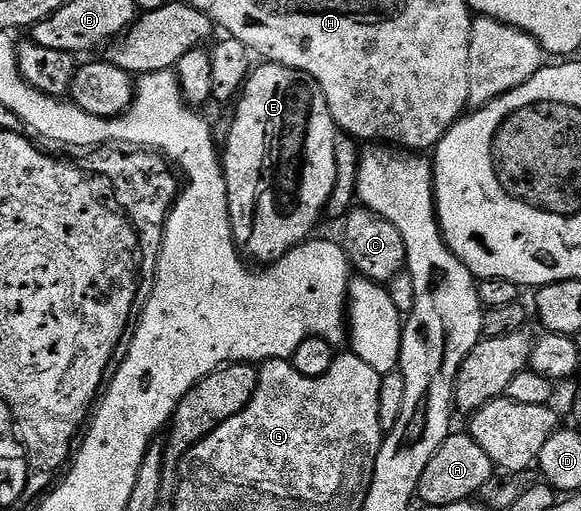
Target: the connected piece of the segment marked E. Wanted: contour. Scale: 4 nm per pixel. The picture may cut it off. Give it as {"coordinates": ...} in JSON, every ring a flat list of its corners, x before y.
{"coordinates":[[262,62,260,65,254,66,253,74,245,83,245,90,241,92,236,100,236,107,237,112,233,115,233,124,229,127,229,140,223,143,223,166,225,168,225,180,227,181,227,197,229,198,229,216,233,226,233,240,237,242,237,249,246,260,257,265,272,265,278,259,283,258,288,251,306,242,314,234,313,226,320,221,321,215,323,219,326,214,329,198,335,189,335,177,337,176,335,137,339,134,339,128,331,117,327,97,323,97,323,89,319,89,316,81,307,73,284,67,281,63]]}

